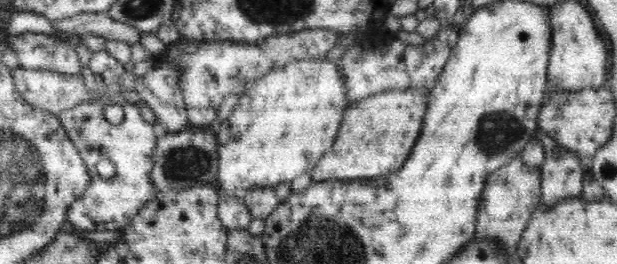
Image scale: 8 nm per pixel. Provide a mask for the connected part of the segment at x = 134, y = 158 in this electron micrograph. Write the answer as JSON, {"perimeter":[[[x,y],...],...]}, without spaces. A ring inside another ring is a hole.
{"perimeter":[[[122,93],[114,95],[102,94],[95,100],[91,99],[91,101],[83,102],[75,107],[60,111],[58,118],[61,120],[61,126],[65,128],[67,136],[71,138],[71,142],[73,142],[75,148],[79,150],[79,155],[83,162],[85,162],[90,175],[90,182],[87,189],[85,189],[83,195],[79,199],[76,199],[69,207],[65,221],[69,221],[69,223],[74,225],[77,231],[81,233],[86,231],[111,231],[113,229],[118,231],[122,230],[124,226],[131,223],[131,219],[145,206],[145,203],[156,194],[155,186],[153,186],[149,175],[151,169],[153,169],[153,155],[155,155],[155,149],[157,149],[159,136],[157,128],[155,125],[146,122],[143,115],[141,115],[139,107],[123,98]],[[107,105],[121,105],[121,107],[123,107],[124,117],[121,123],[114,125],[113,123],[109,123],[105,118],[103,111],[105,111]],[[102,157],[110,159],[111,163],[116,167],[115,174],[113,177],[109,177],[109,179],[102,179],[95,169],[95,166]]]}

